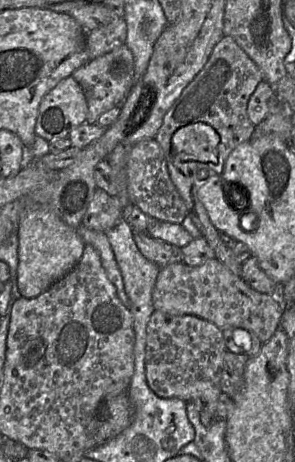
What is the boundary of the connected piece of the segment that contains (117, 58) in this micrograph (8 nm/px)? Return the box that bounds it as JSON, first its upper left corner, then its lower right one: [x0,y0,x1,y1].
[72,46,135,124]

